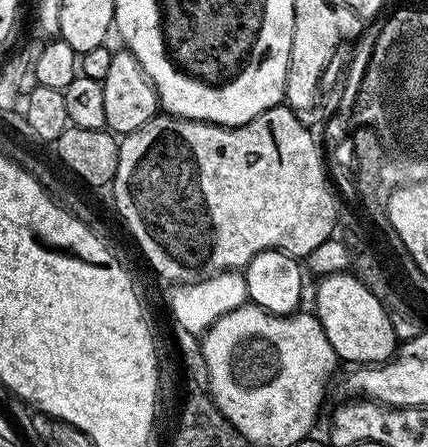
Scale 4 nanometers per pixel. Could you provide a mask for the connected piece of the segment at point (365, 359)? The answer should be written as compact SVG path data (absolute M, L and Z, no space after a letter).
M350 271L340 273L328 273L321 278L318 290L314 293L313 312L317 314L319 323L323 325L324 333L328 337L328 342L332 345L332 350L339 362L355 361L353 364L358 367L369 367L371 365L380 365L384 361L389 361L394 356L394 350L400 344L400 337L394 334L394 321L391 310L380 303L368 287L364 287L361 276L353 277Z

